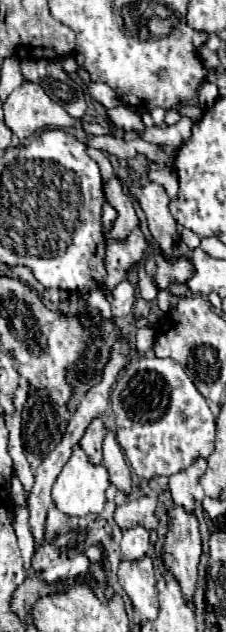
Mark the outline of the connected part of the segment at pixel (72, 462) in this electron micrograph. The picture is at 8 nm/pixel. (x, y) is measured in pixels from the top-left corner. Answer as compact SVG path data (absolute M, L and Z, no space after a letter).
M80 445L72 447L72 455L68 459L68 463L62 467L54 487L52 487L52 501L54 505L66 513L66 515L88 515L88 513L100 513L104 509L106 503L106 489L108 489L110 481L108 481L108 473L104 465L92 465L86 457L86 453L80 449Z

